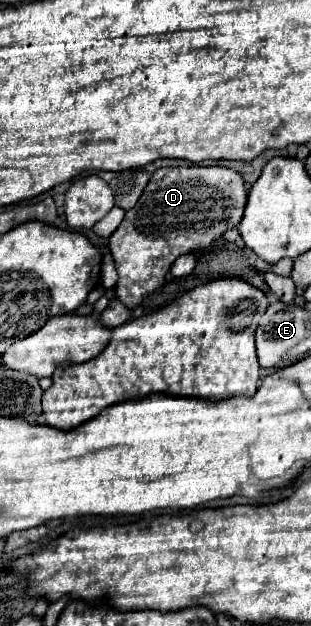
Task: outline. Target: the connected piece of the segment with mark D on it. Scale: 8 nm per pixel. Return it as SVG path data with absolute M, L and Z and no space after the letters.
M161 167L153 173L137 205L125 213L121 227L109 237L119 281L117 297L127 307L137 307L143 299L163 287L165 275L181 255L207 249L229 229L237 227L245 203L247 187L243 177L229 167Z

